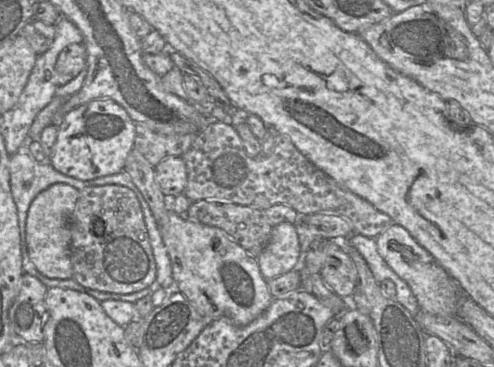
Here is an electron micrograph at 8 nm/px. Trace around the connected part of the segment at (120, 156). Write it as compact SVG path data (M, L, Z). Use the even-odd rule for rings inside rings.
M112 99L93 100L64 117L49 163L58 172L81 181L111 176L124 170L135 135L136 124L121 105Z

